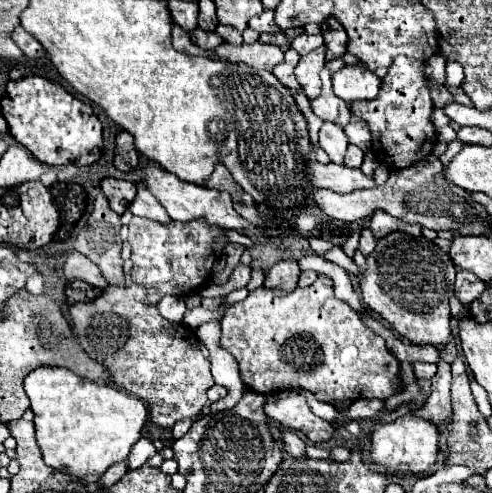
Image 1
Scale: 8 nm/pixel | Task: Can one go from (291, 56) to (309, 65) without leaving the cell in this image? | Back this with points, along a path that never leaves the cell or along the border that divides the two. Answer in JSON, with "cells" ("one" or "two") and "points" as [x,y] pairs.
{"cells":"two","points":[[301,57],[300,62],[298,62],[298,65],[295,69],[295,75],[296,80],[298,80],[300,86],[302,86],[303,88],[303,92]]}

